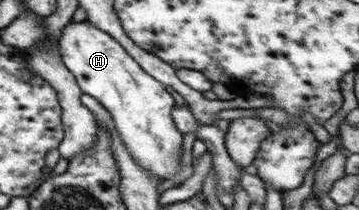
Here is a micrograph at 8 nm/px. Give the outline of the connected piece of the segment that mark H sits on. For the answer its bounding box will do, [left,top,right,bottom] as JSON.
[58,20,183,180]

